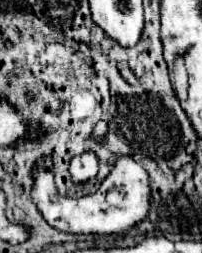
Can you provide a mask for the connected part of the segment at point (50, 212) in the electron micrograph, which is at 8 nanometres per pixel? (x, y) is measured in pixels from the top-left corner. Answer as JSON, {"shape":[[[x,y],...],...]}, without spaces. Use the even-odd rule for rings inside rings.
{"shape":[[[43,155],[39,157],[39,161],[35,161],[31,177],[33,177],[33,187],[31,187],[31,199],[37,205],[37,209],[41,211],[41,215],[45,217],[45,221],[53,227],[57,227],[59,231],[65,233],[121,233],[131,229],[135,223],[143,221],[147,217],[147,209],[149,209],[149,179],[147,179],[147,171],[135,163],[131,157],[117,157],[119,165],[113,167],[111,175],[107,175],[107,179],[101,183],[99,191],[95,195],[87,195],[85,197],[85,205],[77,205],[77,199],[65,199],[57,193],[55,183],[53,183],[53,169],[49,169],[51,165],[51,155]]]}

